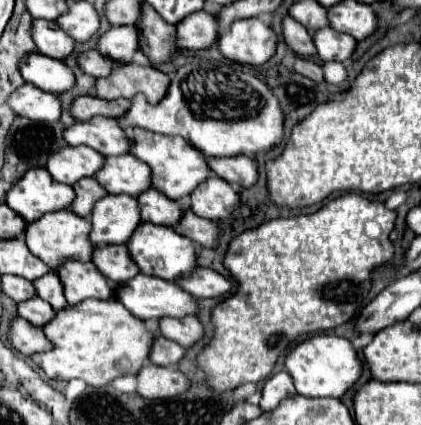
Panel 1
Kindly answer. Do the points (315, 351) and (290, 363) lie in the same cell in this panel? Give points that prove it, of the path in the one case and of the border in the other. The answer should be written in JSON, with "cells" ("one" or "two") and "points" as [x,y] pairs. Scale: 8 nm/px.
{"cells":"one","points":[[299,351]]}

